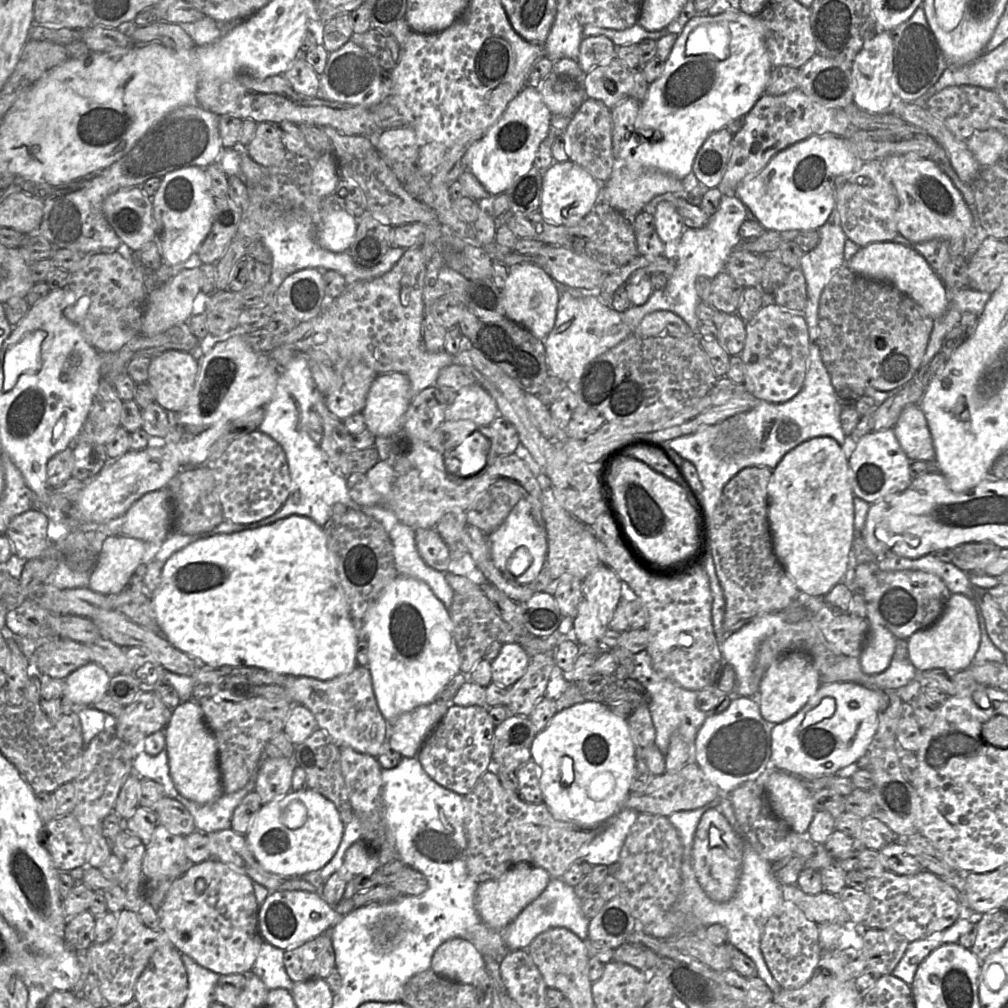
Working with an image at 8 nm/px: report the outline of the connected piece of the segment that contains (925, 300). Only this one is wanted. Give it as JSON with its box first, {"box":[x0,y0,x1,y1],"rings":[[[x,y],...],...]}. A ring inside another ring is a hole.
{"box":[846,241,951,319],"rings":[[[893,241],[870,243],[860,248],[846,265],[858,275],[892,284],[920,305],[933,319],[944,315],[951,304],[948,290],[926,260],[915,250],[902,244]]]}

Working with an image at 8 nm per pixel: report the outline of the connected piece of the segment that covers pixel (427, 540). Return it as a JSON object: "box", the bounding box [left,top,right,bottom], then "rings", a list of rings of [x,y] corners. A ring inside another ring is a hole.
{"box":[415,528,450,573],"rings":[[[434,528],[416,529],[415,543],[419,555],[428,566],[443,573],[448,571],[450,563],[449,546]]]}

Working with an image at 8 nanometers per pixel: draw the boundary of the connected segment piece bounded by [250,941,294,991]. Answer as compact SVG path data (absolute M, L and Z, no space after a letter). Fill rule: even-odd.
M263 942L250 972L257 975L268 990L286 989L292 991L294 982L288 976L284 966L285 950L268 942Z

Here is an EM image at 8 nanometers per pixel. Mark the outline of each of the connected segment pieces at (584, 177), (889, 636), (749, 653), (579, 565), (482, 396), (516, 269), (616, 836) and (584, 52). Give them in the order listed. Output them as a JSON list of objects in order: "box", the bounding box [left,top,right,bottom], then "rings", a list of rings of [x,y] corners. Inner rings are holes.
[{"box":[538,161,599,226],"rings":[[[554,161],[541,175],[542,194],[538,211],[549,223],[574,226],[599,201],[599,183],[590,173],[572,161]]]},{"box":[859,625,895,675],"rings":[[[869,625],[869,633],[859,657],[862,671],[876,675],[885,671],[894,656],[895,636],[884,626]]]},{"box":[721,610,787,697],"rings":[[[787,610],[777,613],[769,613],[756,617],[739,631],[725,636],[721,640],[721,652],[724,663],[730,664],[736,673],[736,687],[733,693],[728,693],[732,697],[754,697],[751,688],[751,677],[754,671],[754,662],[759,645],[769,636],[780,631],[787,624]]]},{"box":[537,473,601,581],"rings":[[[544,473],[537,476],[541,486],[541,514],[547,537],[547,554],[545,567],[551,580],[556,581],[561,575],[568,573],[583,580],[594,568],[601,564],[597,549],[596,538],[590,527],[579,522],[569,514],[555,499],[549,479]]]},{"box":[445,384,498,426],"rings":[[[473,384],[457,391],[454,402],[446,408],[445,420],[470,420],[477,425],[490,426],[498,413],[491,394],[479,384]]]},{"box":[503,264,560,340],"rings":[[[532,264],[508,267],[508,277],[503,289],[505,315],[540,340],[544,340],[555,325],[560,295],[551,276],[541,267]]]},{"box":[580,808,641,866],"rings":[[[625,808],[609,817],[612,818],[612,823],[588,844],[580,861],[593,866],[609,866],[617,862],[629,831],[640,814],[641,812]]]},{"box":[577,35,617,74],"rings":[[[604,35],[584,37],[580,43],[577,63],[584,74],[607,63],[615,56],[617,47]]]}]

